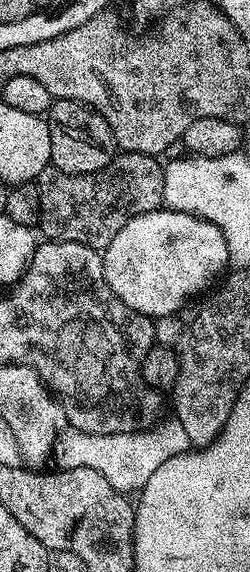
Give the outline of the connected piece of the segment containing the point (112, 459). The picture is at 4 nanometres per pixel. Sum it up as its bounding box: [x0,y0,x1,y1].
[59,420,191,492]

